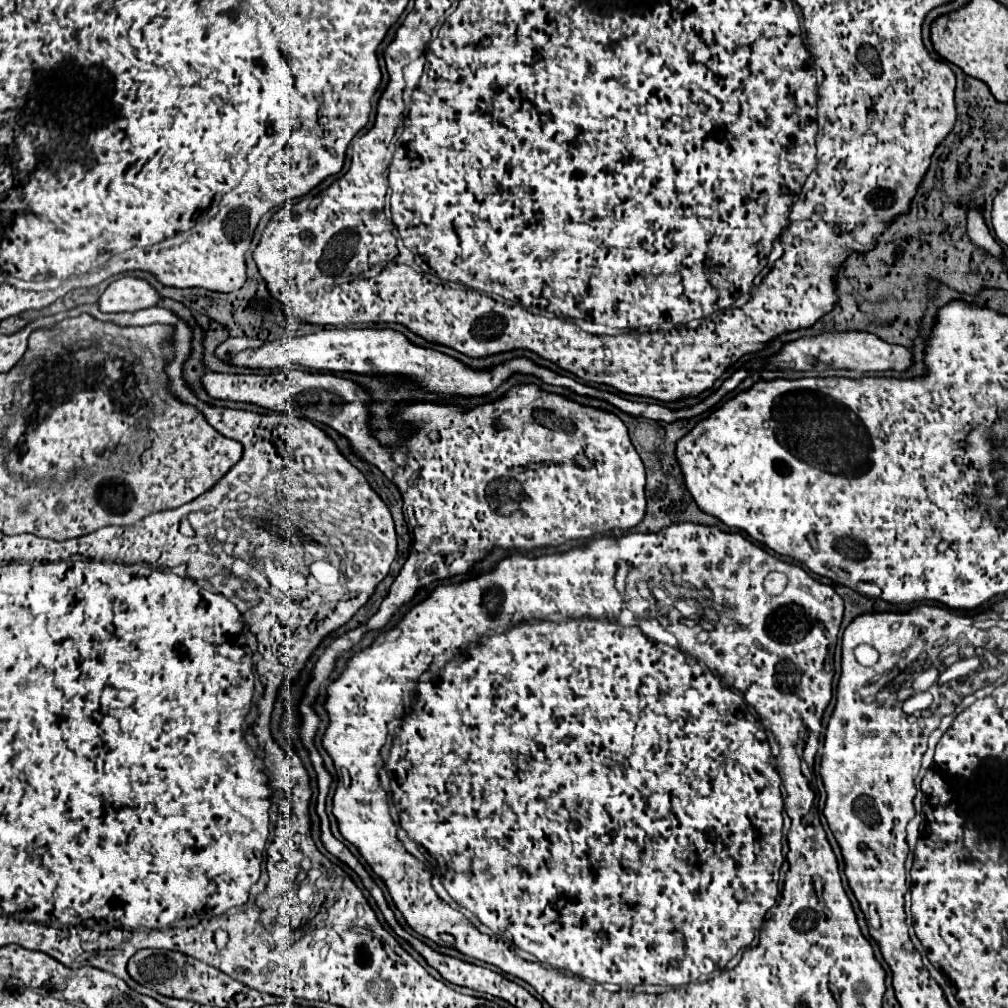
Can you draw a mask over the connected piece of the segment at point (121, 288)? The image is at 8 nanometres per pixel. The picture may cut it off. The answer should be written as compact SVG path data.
M123 276L109 284L99 298L101 312L137 312L155 306L159 294L141 278Z

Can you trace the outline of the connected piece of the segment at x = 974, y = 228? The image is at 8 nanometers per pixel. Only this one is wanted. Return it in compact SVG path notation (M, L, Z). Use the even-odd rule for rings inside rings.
M973 202L969 206L969 214L967 214L967 232L971 236L971 240L985 248L987 252L991 252L993 256L997 256L999 260L1003 260L1003 254L1001 254L1001 246L995 242L995 238L989 234L985 222L983 222L983 210Z

